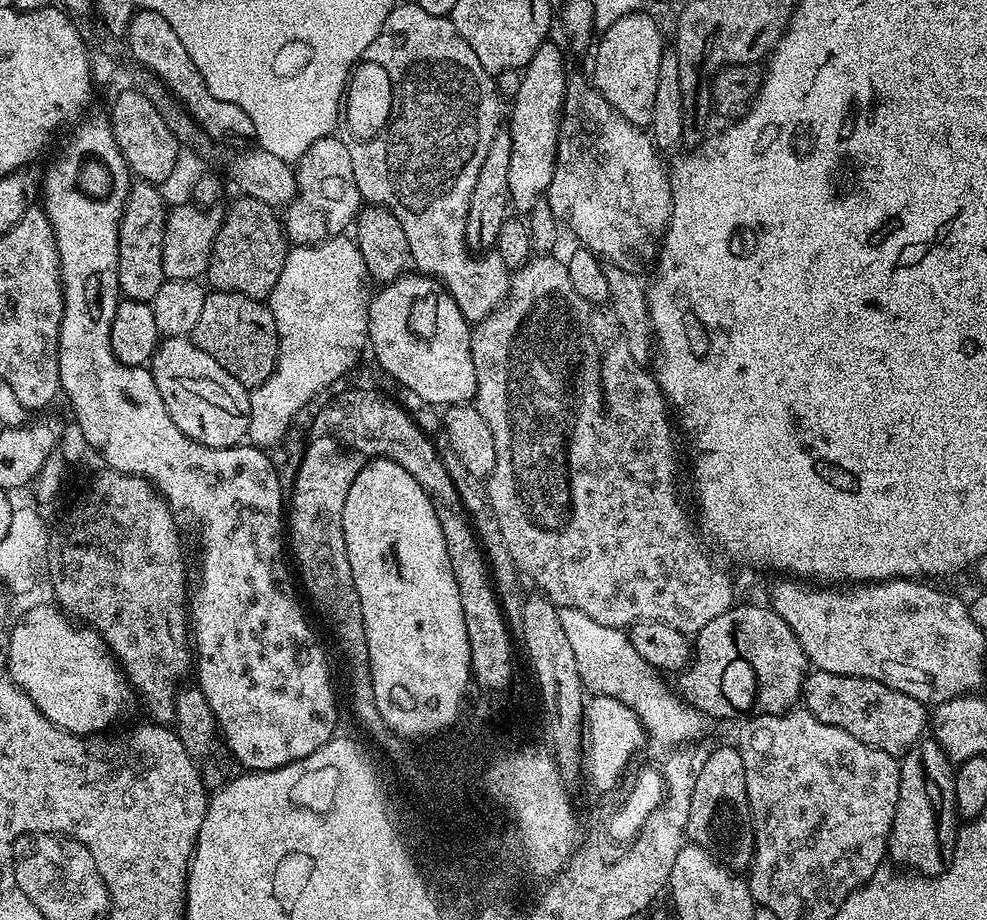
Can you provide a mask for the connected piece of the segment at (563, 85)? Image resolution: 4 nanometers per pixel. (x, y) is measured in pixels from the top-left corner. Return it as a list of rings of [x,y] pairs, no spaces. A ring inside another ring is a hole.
[[[545,42],[534,50],[534,58],[519,73],[516,101],[512,104],[512,153],[508,195],[513,209],[528,214],[535,203],[552,185],[556,169],[556,144],[562,135],[564,95],[568,89],[570,72],[564,69],[564,56],[553,42]]]

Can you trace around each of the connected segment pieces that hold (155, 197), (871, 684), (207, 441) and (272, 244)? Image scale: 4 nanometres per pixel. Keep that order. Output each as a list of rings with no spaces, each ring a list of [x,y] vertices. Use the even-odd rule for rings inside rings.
[[[143,182],[133,183],[128,190],[124,216],[120,219],[118,282],[121,293],[129,300],[151,302],[165,281],[162,270],[162,238],[168,221],[168,208],[160,192],[163,191],[157,185]]]
[[[813,671],[804,681],[802,704],[822,722],[838,726],[846,730],[846,734],[854,734],[854,738],[860,742],[886,750],[886,754],[897,758],[903,758],[913,746],[920,743],[925,735],[924,727],[930,724],[929,709],[921,700],[861,676]]]
[[[188,336],[161,339],[151,358],[150,371],[170,418],[174,418],[174,426],[178,426],[186,438],[211,448],[234,448],[245,443],[250,426],[249,389],[222,370],[222,366]]]
[[[241,195],[239,199],[229,206],[228,212],[223,213],[223,220],[213,240],[206,280],[217,292],[240,292],[243,296],[263,301],[274,290],[278,274],[282,274],[290,241],[277,209],[246,195]]]

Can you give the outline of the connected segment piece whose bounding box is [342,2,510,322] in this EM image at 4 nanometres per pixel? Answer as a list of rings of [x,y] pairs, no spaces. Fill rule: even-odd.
[[[414,2],[397,3],[393,7],[386,22],[382,22],[382,30],[378,34],[378,38],[374,38],[374,42],[370,42],[366,60],[377,64],[388,76],[364,76],[363,67],[357,66],[352,69],[346,85],[348,129],[342,132],[342,136],[346,150],[350,150],[350,166],[354,166],[354,182],[358,186],[361,197],[368,204],[379,204],[389,208],[394,214],[394,218],[398,218],[398,222],[402,222],[402,230],[406,230],[406,242],[410,242],[413,265],[423,275],[435,276],[447,288],[454,298],[454,302],[458,302],[458,310],[462,310],[462,314],[470,322],[482,321],[508,297],[510,283],[510,269],[506,266],[506,262],[502,262],[502,258],[497,252],[489,250],[479,258],[473,258],[470,255],[468,243],[464,240],[468,211],[470,210],[470,194],[474,194],[474,182],[478,182],[478,170],[482,170],[482,162],[486,162],[486,150],[490,150],[490,142],[501,127],[500,96],[496,93],[495,82],[492,81],[495,79],[484,69],[482,62],[478,62],[474,50],[470,50],[470,46],[466,46],[466,38],[462,38],[462,34],[458,34],[458,30],[452,25],[449,17],[426,14],[426,10],[422,10]]]

